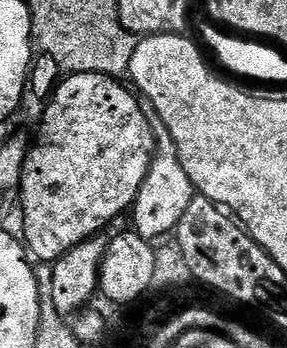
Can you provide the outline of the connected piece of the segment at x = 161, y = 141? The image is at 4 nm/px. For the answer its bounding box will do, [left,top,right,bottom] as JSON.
[133,118,197,241]

